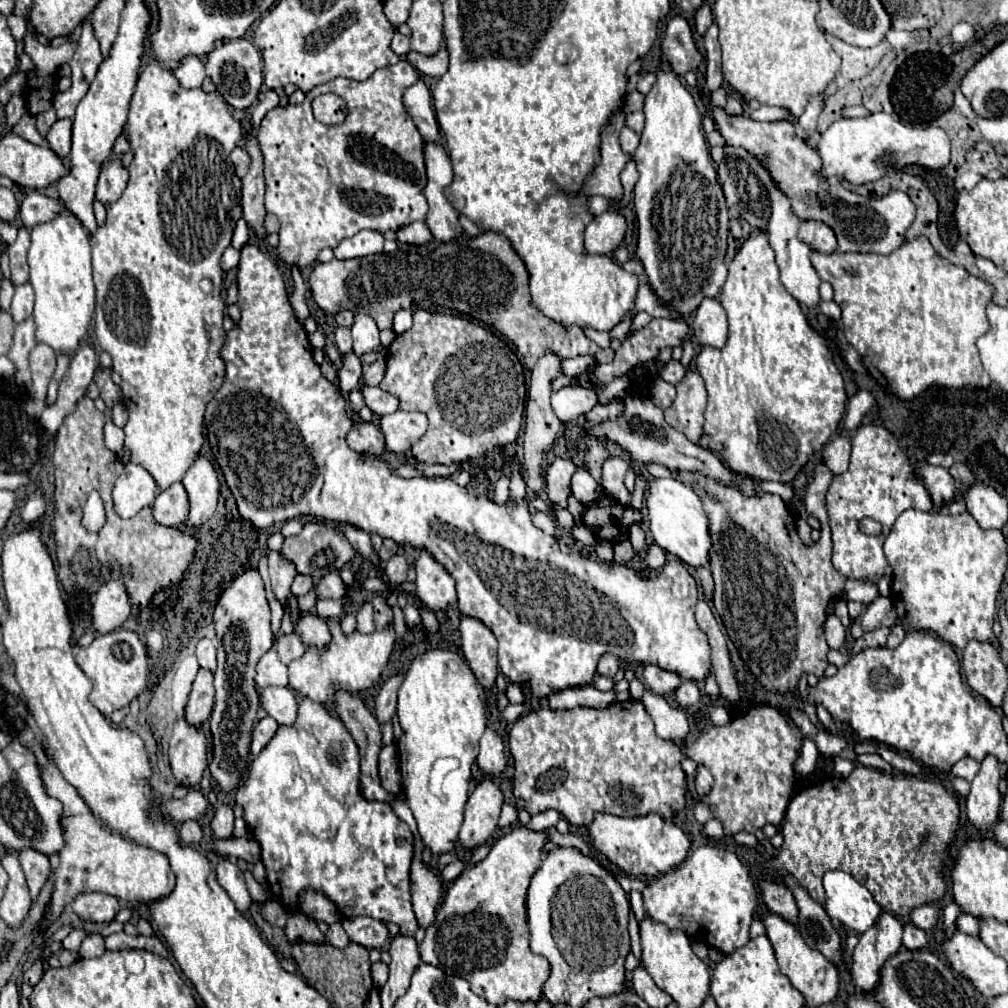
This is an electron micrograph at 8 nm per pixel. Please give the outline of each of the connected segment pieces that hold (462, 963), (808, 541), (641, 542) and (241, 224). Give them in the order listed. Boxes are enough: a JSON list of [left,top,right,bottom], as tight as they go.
[[420,826,550,1006],[796,518,814,546],[630,520,646,556],[232,218,250,248]]

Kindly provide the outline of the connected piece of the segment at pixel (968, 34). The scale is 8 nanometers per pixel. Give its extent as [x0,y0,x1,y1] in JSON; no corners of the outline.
[950,22,974,44]

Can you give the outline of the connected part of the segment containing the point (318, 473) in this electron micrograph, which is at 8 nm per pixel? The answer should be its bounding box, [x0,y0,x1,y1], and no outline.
[206,244,712,698]

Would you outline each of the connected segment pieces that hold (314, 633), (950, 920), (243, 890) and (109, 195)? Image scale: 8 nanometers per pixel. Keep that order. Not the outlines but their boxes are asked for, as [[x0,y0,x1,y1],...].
[[294,614,330,646],[944,902,962,926],[216,858,252,912],[96,158,128,206]]

